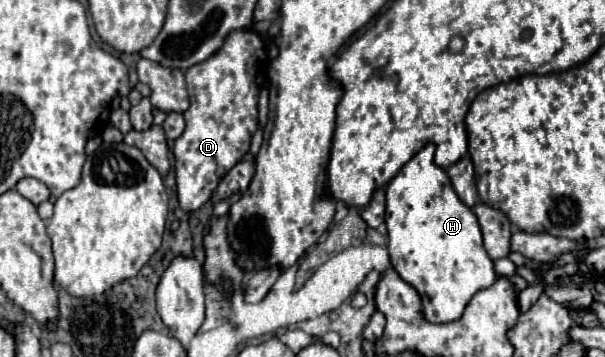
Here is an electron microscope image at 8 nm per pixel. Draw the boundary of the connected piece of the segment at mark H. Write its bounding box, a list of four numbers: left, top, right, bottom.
[387,143,499,323]

